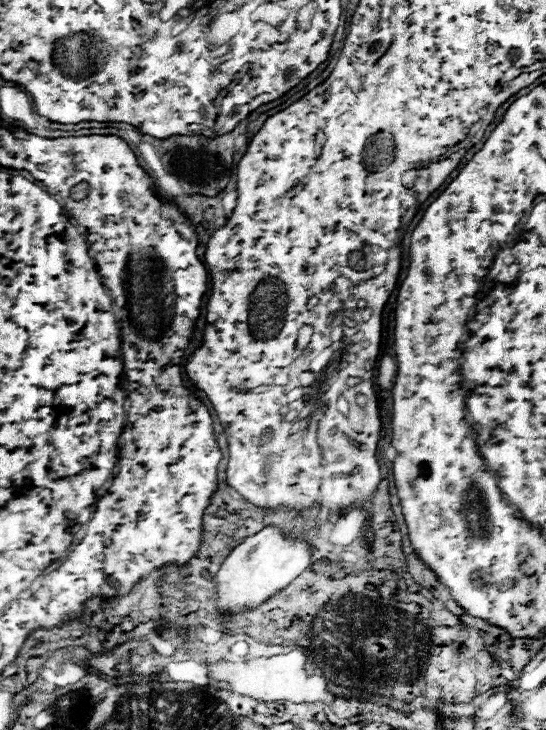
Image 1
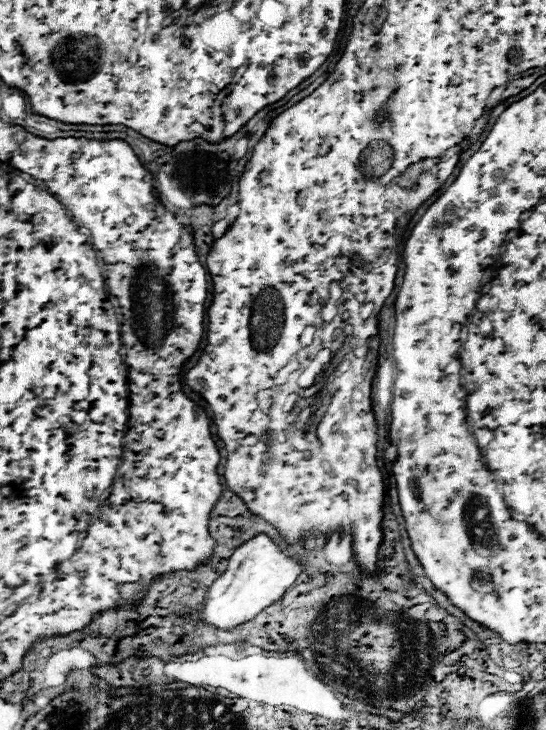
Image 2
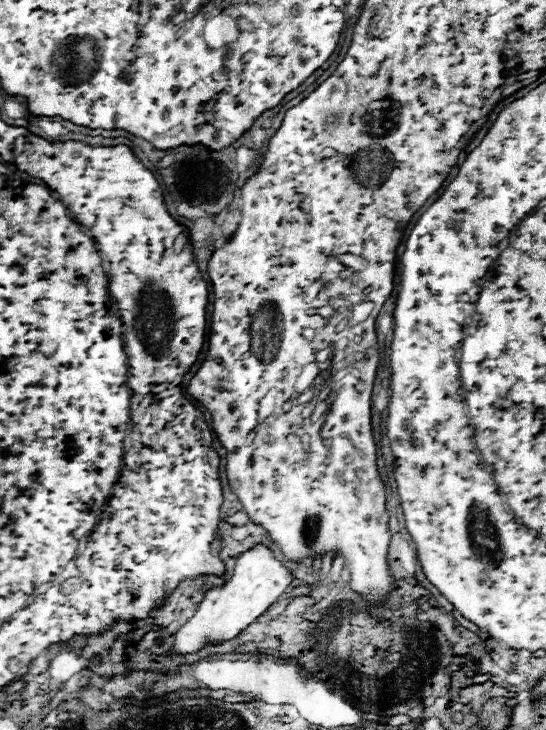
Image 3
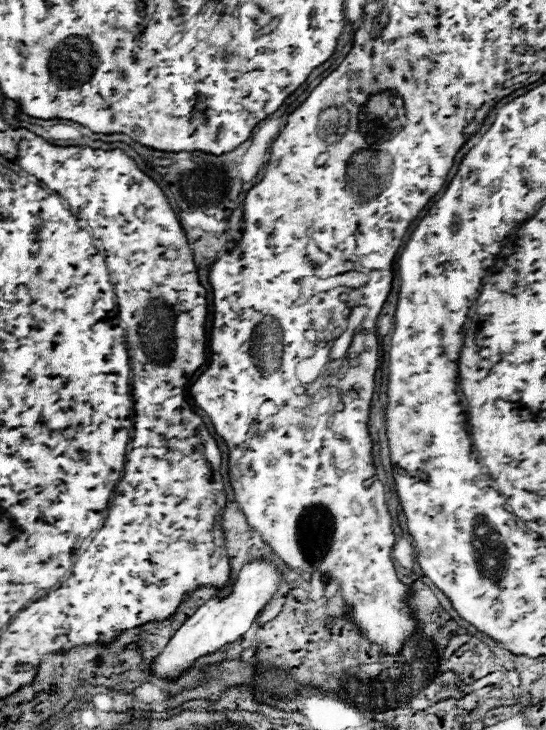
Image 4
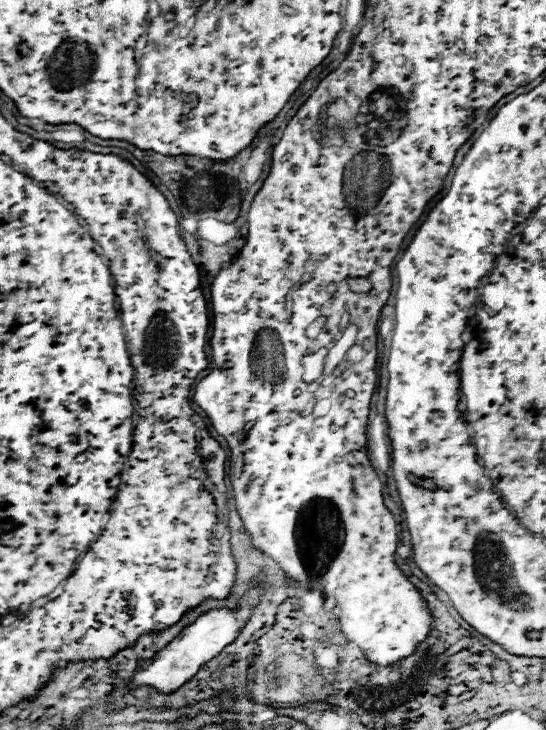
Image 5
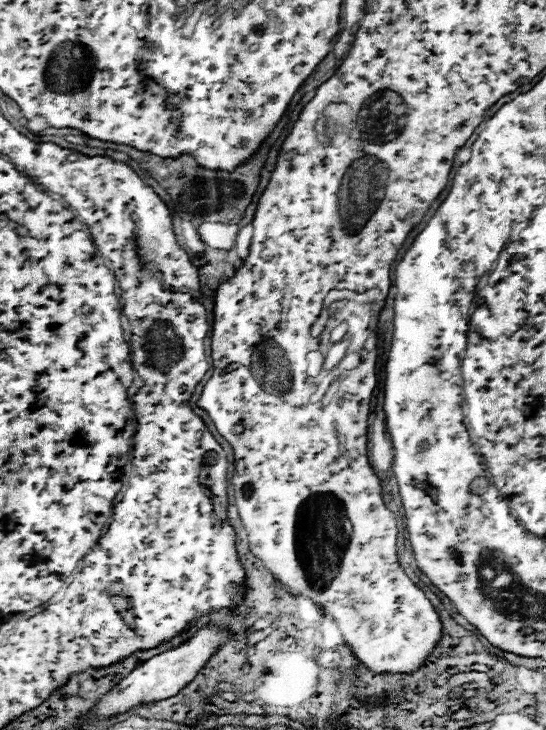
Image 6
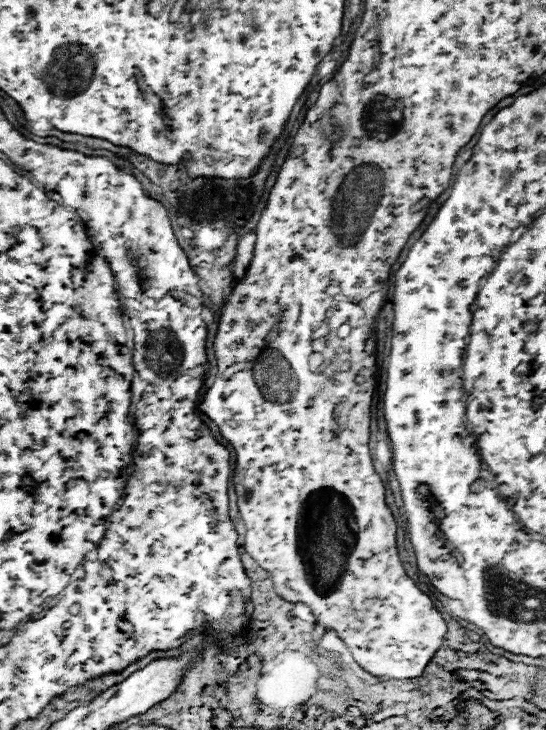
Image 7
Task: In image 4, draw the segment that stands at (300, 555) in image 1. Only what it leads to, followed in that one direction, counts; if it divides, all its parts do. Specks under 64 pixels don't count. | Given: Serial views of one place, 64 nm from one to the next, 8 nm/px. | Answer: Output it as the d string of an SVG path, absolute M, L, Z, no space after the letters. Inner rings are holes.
M248 562L236 584L232 596L224 600L208 600L204 606L198 608L194 616L190 616L182 628L172 636L168 646L160 652L160 656L152 664L152 672L156 678L162 680L176 680L182 676L184 670L188 670L200 656L212 654L220 650L222 646L238 640L252 624L252 620L258 616L258 612L268 604L268 600L276 594L280 584L280 574L276 572L276 566L270 562Z

